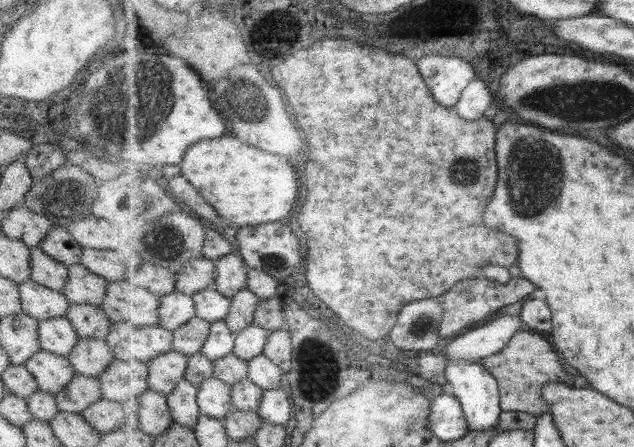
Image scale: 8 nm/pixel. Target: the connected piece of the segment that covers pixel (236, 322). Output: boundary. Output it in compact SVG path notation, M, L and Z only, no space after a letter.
M245 288L231 301L231 311L225 321L230 330L237 334L255 322L255 314L262 299L254 291Z

